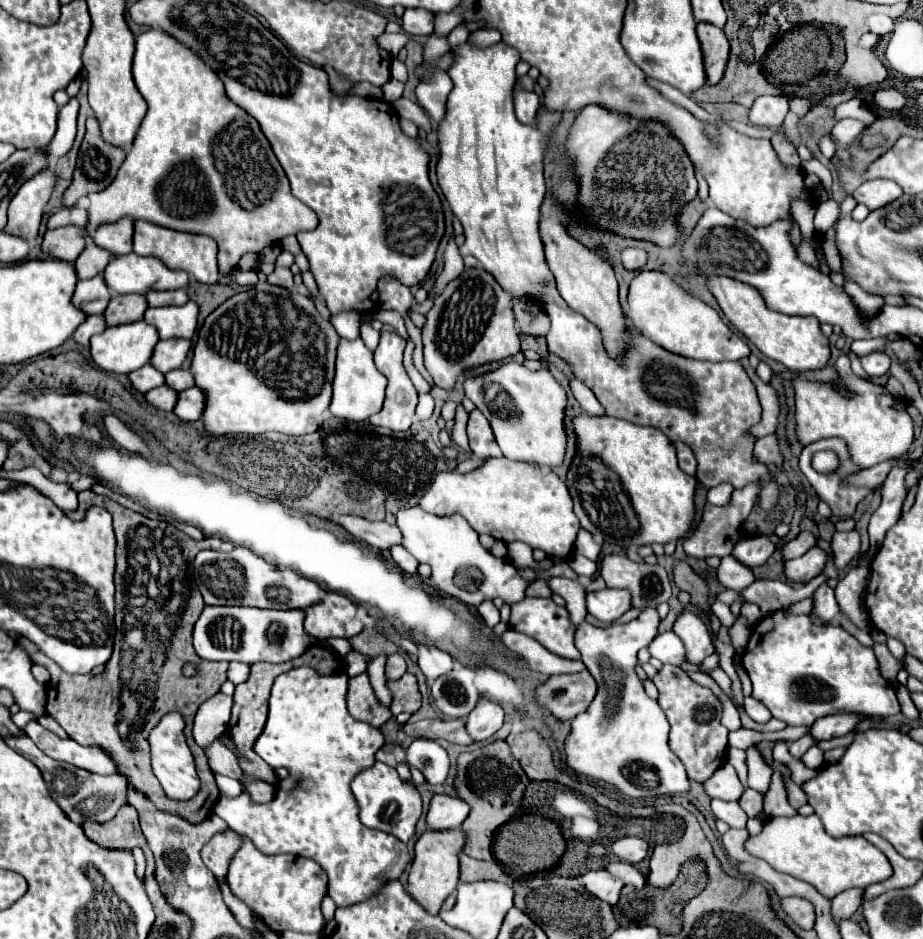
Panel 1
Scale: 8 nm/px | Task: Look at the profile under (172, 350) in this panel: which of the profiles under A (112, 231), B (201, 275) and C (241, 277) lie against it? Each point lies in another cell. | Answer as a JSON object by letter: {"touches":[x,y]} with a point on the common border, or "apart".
{"A":"apart","B":"apart","C":"apart"}

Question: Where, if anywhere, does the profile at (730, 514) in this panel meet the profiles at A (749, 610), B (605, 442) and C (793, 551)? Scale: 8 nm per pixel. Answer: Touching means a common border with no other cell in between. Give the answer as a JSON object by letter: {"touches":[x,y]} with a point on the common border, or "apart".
{"A":"apart","B":{"touches":[691,530]},"C":"apart"}

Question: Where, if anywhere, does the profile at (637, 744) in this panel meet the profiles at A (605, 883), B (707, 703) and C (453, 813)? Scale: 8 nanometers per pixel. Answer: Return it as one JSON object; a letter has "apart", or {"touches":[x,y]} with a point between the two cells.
{"A":"apart","B":{"touches":[668,741]},"C":"apart"}

